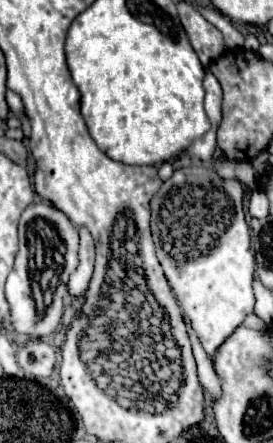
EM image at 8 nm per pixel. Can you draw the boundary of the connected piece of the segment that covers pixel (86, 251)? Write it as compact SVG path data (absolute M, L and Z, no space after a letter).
M80 229L80 251L78 251L80 263L76 271L70 275L68 281L68 293L72 297L82 297L88 289L92 271L94 271L94 239L88 233L88 229Z

